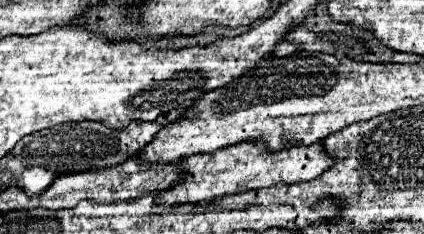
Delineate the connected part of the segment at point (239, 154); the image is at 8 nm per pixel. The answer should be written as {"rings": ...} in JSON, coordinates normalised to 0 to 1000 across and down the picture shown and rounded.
{"rings":[[[613,594],[604,611],[557,611],[547,628],[524,628],[519,645],[491,662],[448,662],[429,679],[429,722],[439,731],[439,765],[415,782],[410,799],[377,825],[377,859],[410,876],[410,868],[467,868],[491,859],[524,833],[547,833],[561,808],[618,808],[651,782],[708,782],[731,774],[745,748],[764,739],[764,722],[783,714],[792,679],[764,645],[759,603],[736,620],[689,620],[660,645],[632,645]]]}

